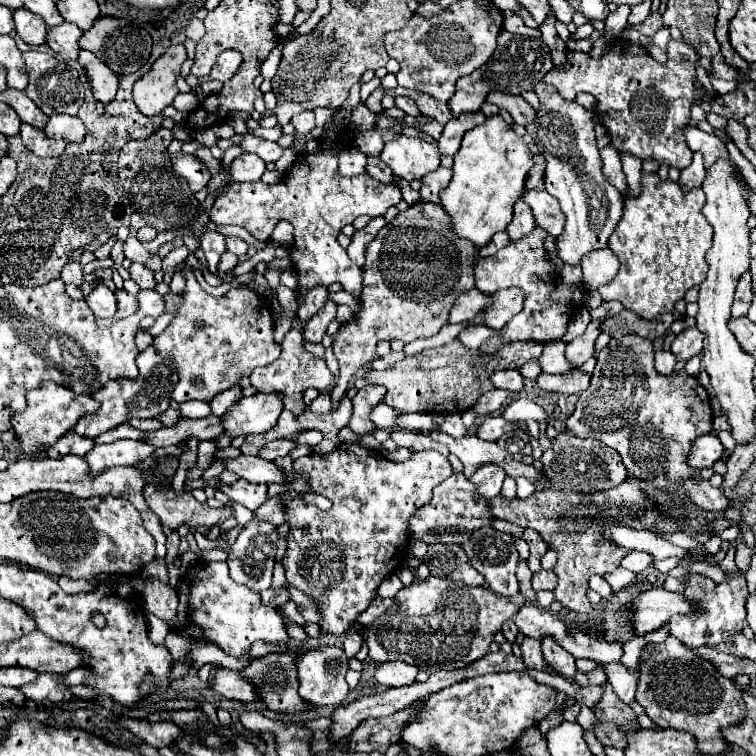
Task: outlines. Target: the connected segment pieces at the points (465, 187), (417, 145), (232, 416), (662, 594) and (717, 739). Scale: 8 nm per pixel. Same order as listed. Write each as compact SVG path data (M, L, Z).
M500 115L488 117L486 123L476 125L468 133L464 133L462 145L458 153L454 155L454 175L446 189L440 191L440 205L452 219L452 231L460 239L468 239L474 243L474 247L484 247L492 241L492 235L498 231L504 231L512 219L512 205L518 195L524 191L524 179L528 175L528 169L532 169L532 151L528 149L528 143L512 131L504 123Z
M400 135L398 139L384 145L380 159L388 167L392 167L392 171L398 177L412 181L412 179L422 179L426 173L438 169L440 151L436 145L428 141Z
M256 393L252 397L242 397L220 417L224 435L234 439L240 435L246 437L266 433L276 425L280 411L282 411L280 395Z
M652 587L648 591L642 591L632 603L632 607L634 635L646 635L648 631L654 631L666 621L670 621L672 615L692 613L696 605L692 605L680 593L670 593L662 587Z
M668 637L660 645L650 645L652 653L642 663L642 675L638 681L636 701L644 707L644 713L662 729L682 729L692 733L700 753L718 753L726 749L720 729L744 719L744 701L740 689L732 679L722 677L712 663L690 663L694 659L692 649Z

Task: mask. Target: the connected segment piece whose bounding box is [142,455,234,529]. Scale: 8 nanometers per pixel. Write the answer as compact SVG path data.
M166 455L164 461L154 469L156 475L164 475L164 481L162 481L158 487L148 483L148 485L144 485L144 491L142 491L142 495L144 495L146 503L148 503L148 507L160 517L162 525L168 525L170 529L176 529L176 527L180 527L182 523L188 525L188 527L196 527L196 525L212 527L212 525L218 525L218 523L226 521L226 519L234 513L234 509L230 509L230 507L212 509L212 507L208 507L206 503L198 503L198 501L192 497L192 493L176 493L176 491L174 491L174 487L172 487L172 477L174 477L174 473L176 473L176 463L178 463L176 455Z

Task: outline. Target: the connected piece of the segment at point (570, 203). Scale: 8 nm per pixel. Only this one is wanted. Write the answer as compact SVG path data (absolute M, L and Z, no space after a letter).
M536 83L540 99L540 125L528 125L526 133L534 139L540 155L546 159L544 187L554 195L566 215L564 233L558 237L558 255L564 263L580 265L580 259L592 249L604 249L616 223L622 217L624 199L602 175L602 159L594 137L594 113L576 101L564 101L554 87Z

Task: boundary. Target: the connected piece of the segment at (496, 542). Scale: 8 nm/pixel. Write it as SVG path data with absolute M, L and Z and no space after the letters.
M480 527L472 531L472 537L462 543L470 565L486 579L486 587L498 595L514 597L518 593L518 579L516 579L516 563L518 563L518 551L512 543L512 537L508 533L496 531L494 527Z

